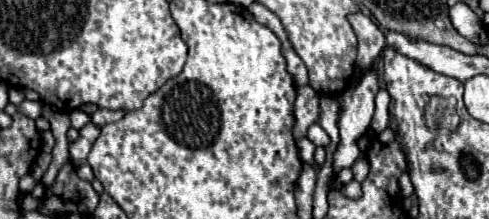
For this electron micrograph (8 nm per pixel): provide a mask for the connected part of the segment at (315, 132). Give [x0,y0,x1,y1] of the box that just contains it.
[307,123,330,148]

